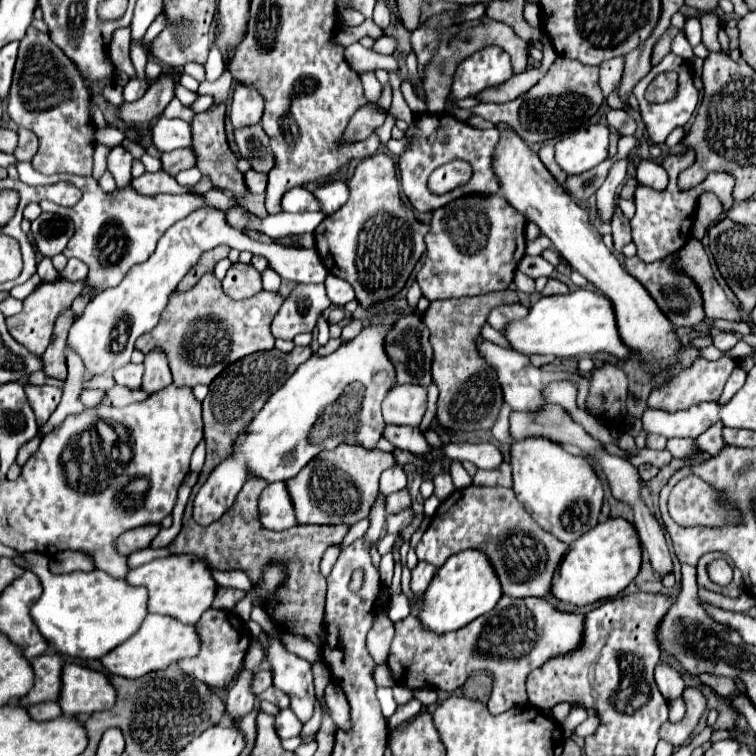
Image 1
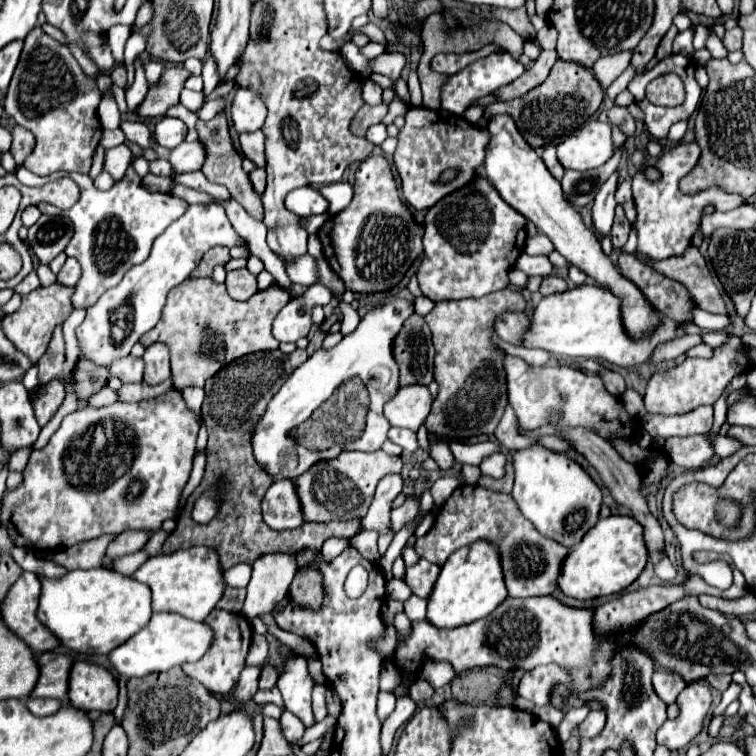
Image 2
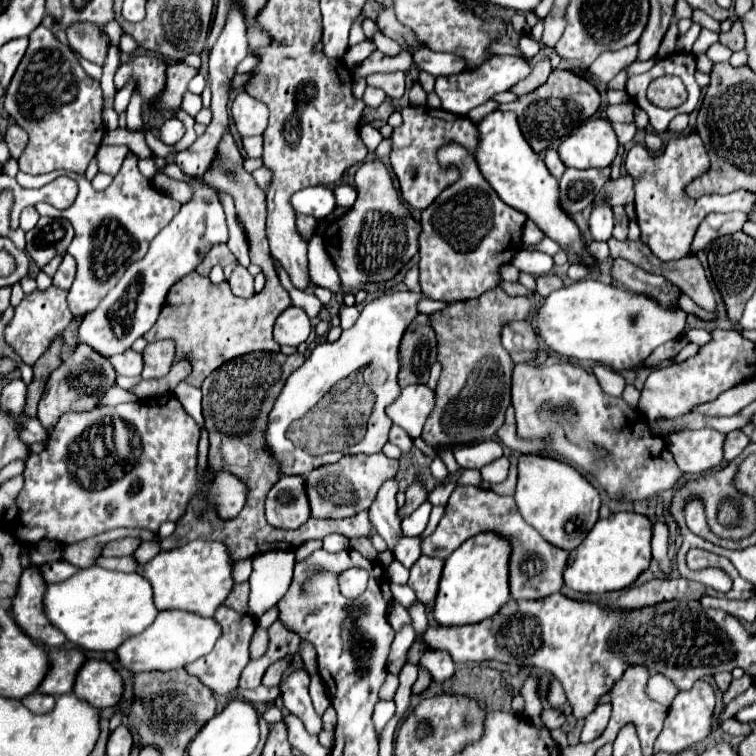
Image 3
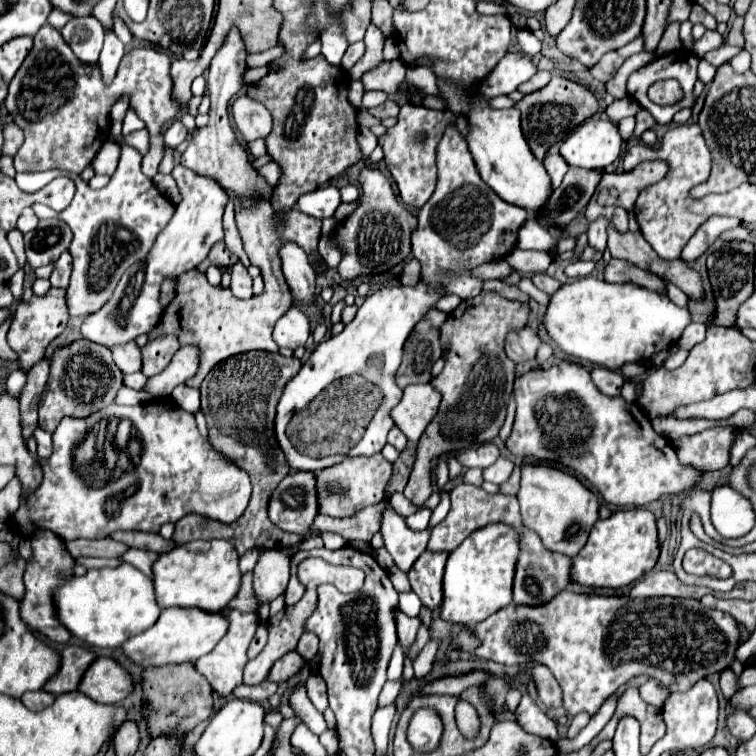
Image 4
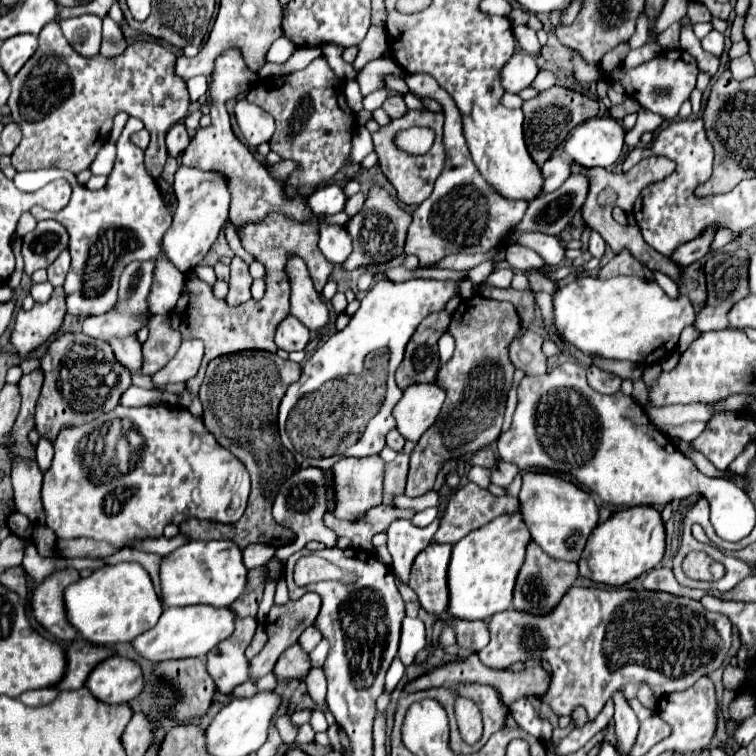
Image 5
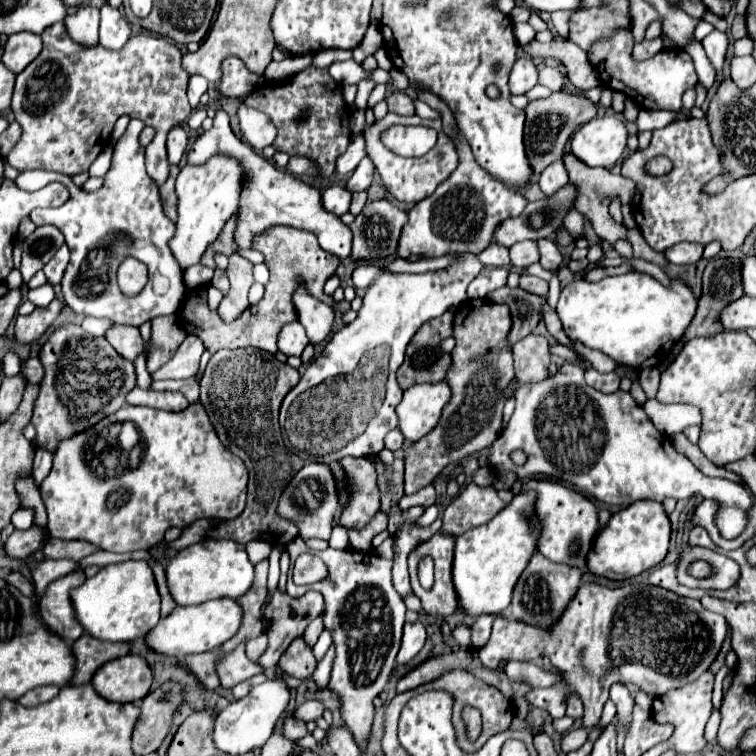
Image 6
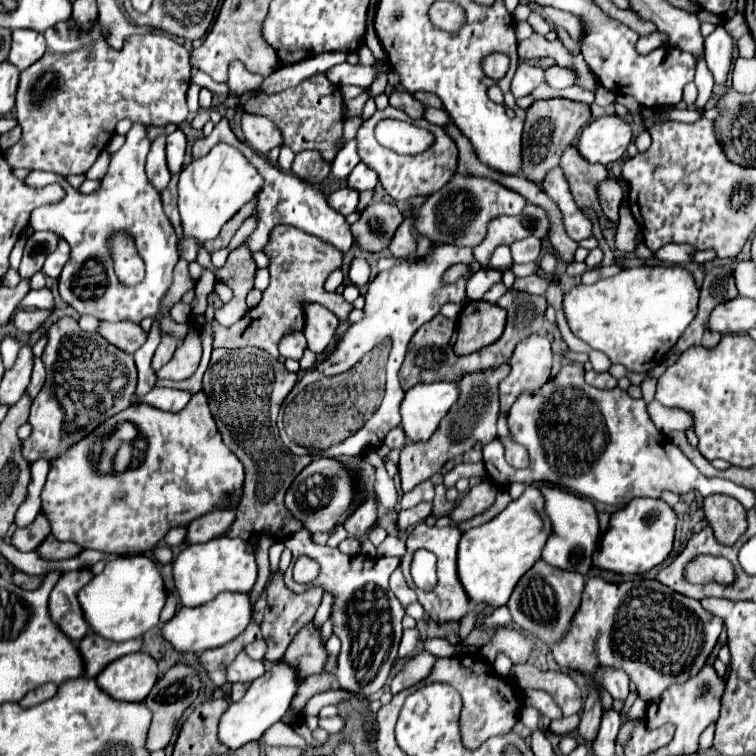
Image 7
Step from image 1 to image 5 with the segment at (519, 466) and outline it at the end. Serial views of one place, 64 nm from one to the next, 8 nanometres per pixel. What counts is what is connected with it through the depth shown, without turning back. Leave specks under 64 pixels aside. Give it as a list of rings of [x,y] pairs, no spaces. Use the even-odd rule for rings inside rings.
[[[522,472],[522,490],[520,490],[520,508],[524,522],[532,538],[540,544],[540,548],[556,560],[578,562],[590,532],[598,524],[598,506],[594,498],[560,476],[550,472]]]

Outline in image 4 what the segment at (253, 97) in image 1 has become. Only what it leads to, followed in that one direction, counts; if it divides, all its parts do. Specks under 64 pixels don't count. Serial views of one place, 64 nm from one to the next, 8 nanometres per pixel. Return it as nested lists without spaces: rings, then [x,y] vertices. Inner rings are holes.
[[[238,96],[232,104],[232,118],[236,128],[246,138],[246,142],[256,138],[266,138],[272,130],[272,116],[264,104],[252,100],[250,96]]]

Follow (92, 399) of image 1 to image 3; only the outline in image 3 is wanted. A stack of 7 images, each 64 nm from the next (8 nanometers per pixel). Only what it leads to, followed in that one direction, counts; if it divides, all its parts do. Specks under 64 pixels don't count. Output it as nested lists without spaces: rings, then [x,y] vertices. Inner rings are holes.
[[[112,386],[104,392],[100,404],[102,406],[116,406],[116,404],[122,404],[122,402],[136,402],[136,398],[132,394],[128,394],[128,390],[122,390],[118,386]]]

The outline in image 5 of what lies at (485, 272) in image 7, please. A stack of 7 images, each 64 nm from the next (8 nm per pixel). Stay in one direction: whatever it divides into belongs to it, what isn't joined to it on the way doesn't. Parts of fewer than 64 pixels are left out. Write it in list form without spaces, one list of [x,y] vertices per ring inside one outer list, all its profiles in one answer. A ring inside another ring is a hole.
[[[500,266],[496,272],[490,274],[490,278],[486,282],[494,284],[494,286],[500,286],[500,288],[508,288],[510,282],[512,282],[512,278],[514,278],[514,270]]]

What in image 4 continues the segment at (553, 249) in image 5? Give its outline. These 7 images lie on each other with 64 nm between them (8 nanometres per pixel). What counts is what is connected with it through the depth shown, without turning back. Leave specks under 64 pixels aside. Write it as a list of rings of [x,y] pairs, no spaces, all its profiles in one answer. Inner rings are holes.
[[[528,218],[528,222],[518,232],[518,246],[520,248],[532,248],[532,250],[544,250],[548,252],[556,244],[556,236],[548,232],[542,224],[538,224],[534,218]]]

